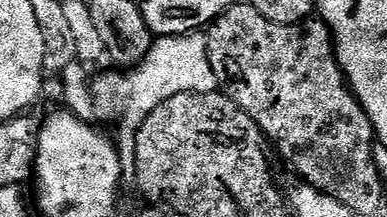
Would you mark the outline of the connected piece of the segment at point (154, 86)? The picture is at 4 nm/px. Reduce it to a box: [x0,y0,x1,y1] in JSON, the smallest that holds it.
[63,32,214,132]

